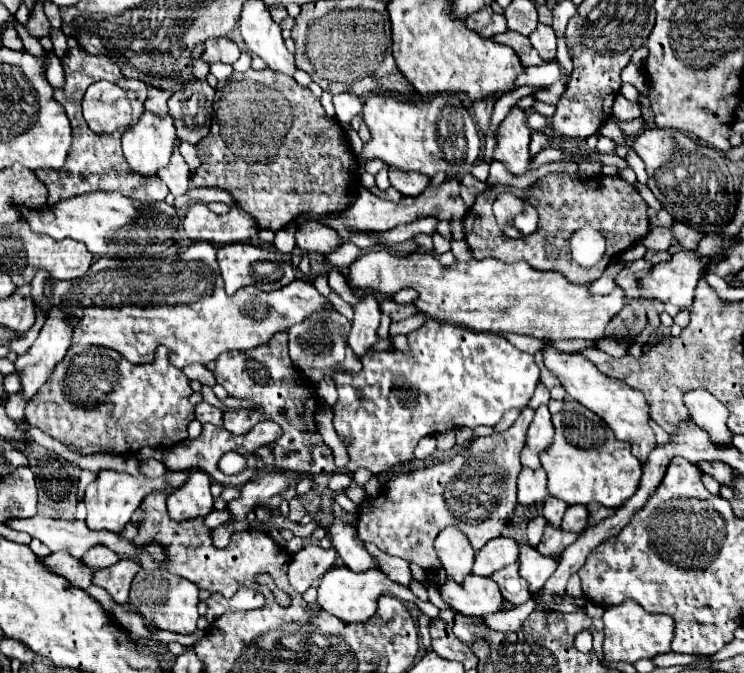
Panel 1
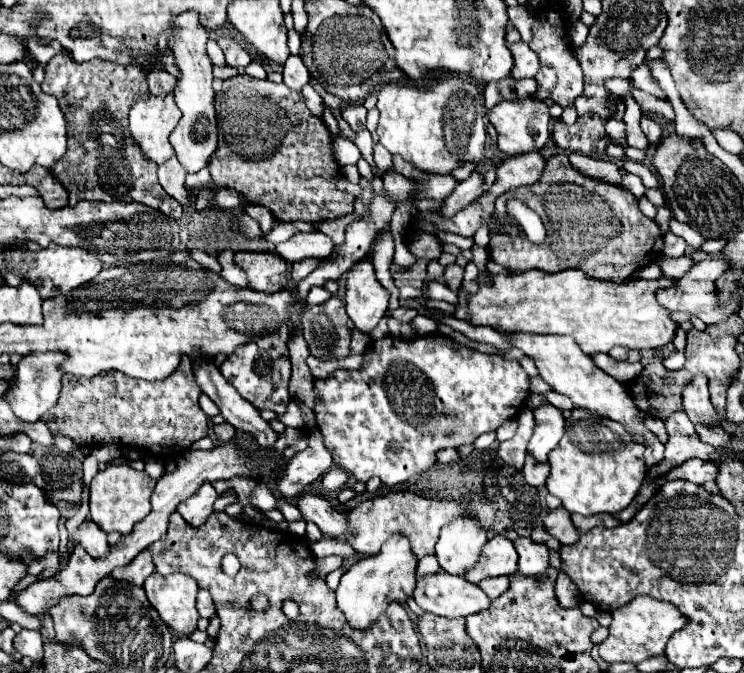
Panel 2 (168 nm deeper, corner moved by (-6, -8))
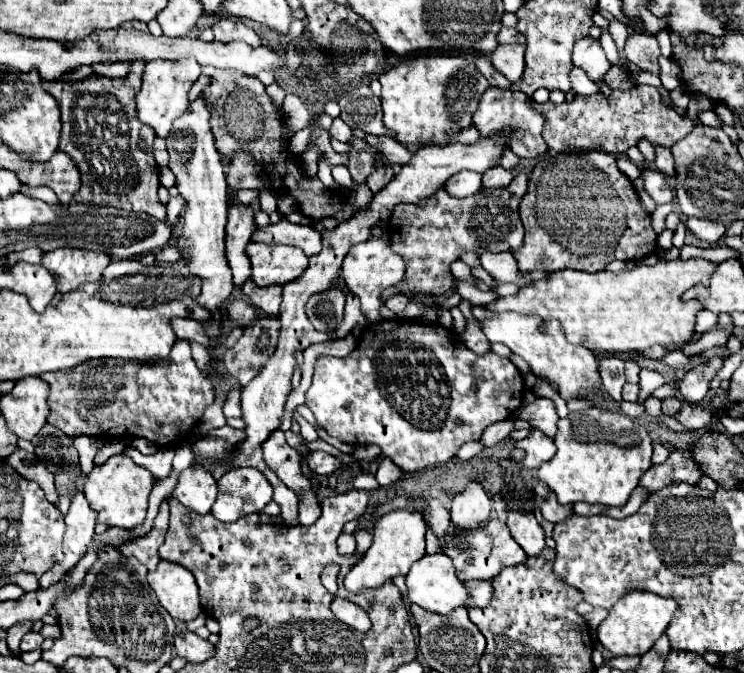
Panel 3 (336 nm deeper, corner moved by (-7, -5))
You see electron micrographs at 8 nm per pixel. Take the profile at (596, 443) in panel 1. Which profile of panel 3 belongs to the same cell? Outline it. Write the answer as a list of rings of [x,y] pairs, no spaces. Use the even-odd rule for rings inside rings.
[[[596,407],[570,413],[566,419],[558,421],[554,443],[558,451],[550,461],[540,465],[538,479],[558,495],[562,505],[584,501],[620,507],[628,501],[632,489],[652,465],[652,439],[648,429],[624,413],[602,411]]]

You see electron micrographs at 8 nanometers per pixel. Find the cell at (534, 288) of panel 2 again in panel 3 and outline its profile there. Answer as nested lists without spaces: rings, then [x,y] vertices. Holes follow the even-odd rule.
[[[686,259],[682,261],[658,261],[652,267],[632,267],[622,273],[598,271],[598,273],[582,273],[574,269],[562,269],[550,273],[546,281],[536,281],[532,287],[520,289],[514,297],[502,297],[496,303],[488,305],[490,311],[516,311],[524,315],[540,315],[544,321],[558,319],[564,327],[564,333],[570,343],[582,345],[590,351],[640,351],[652,345],[664,347],[680,347],[688,343],[696,333],[696,313],[704,307],[698,301],[682,301],[682,293],[694,285],[694,281],[702,281],[704,273],[712,273],[716,263],[706,259]]]

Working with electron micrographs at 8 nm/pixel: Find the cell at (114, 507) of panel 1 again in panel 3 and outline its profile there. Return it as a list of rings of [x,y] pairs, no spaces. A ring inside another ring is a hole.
[[[112,455],[104,465],[96,465],[84,483],[84,495],[90,501],[92,509],[98,513],[98,523],[108,527],[126,527],[134,529],[142,525],[148,509],[148,495],[154,487],[154,477],[148,469],[136,465],[128,455]]]

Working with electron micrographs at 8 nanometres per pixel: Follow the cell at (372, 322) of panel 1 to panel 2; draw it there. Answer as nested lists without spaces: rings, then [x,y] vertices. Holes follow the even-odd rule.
[[[361,260],[347,274],[345,304],[355,328],[363,334],[371,334],[389,304],[389,292],[377,282],[371,262]]]

